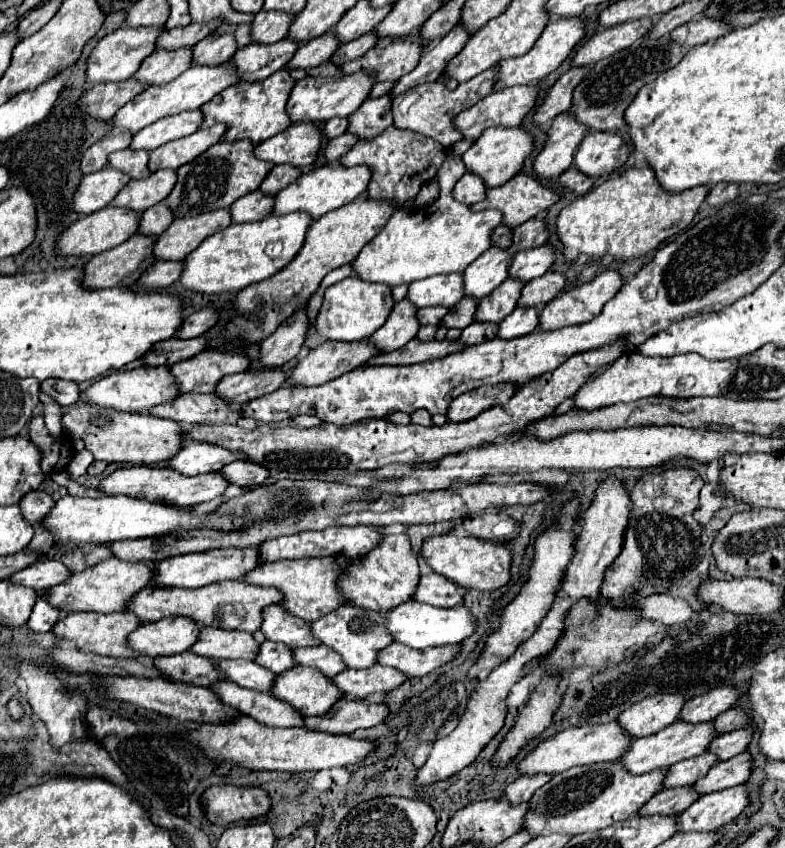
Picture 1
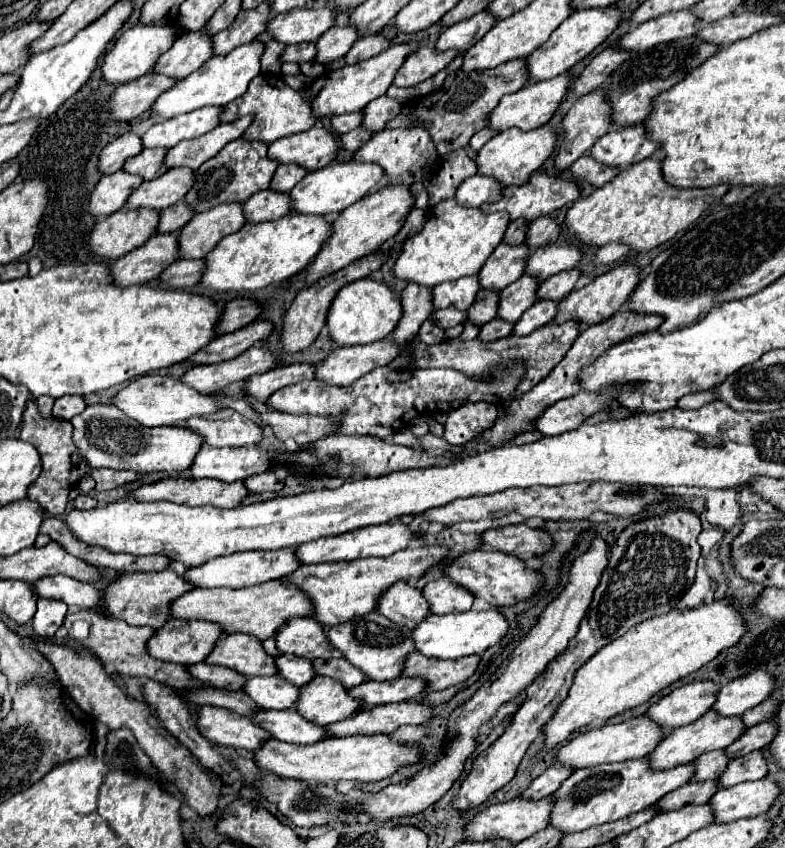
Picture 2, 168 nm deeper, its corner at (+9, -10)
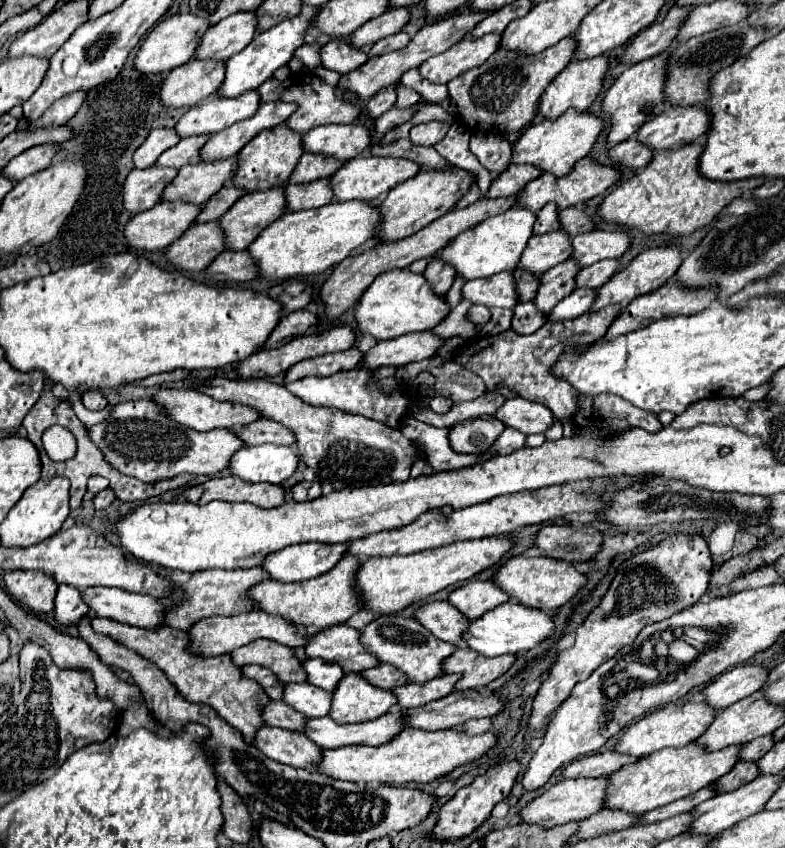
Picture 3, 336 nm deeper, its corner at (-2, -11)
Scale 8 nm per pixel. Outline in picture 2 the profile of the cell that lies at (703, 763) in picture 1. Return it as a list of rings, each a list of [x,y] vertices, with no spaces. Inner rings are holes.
[[[723,749],[703,753],[703,755],[699,755],[699,759],[695,759],[695,775],[691,781],[717,779],[725,771],[727,763],[729,763],[729,757],[725,755]]]

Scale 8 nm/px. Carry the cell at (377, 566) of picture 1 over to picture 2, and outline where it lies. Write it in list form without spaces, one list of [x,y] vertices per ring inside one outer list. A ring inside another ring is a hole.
[[[403,581],[395,583],[381,599],[379,599],[379,613],[383,613],[393,623],[405,625],[409,629],[415,627],[415,623],[421,623],[431,611],[427,599],[423,599],[421,591],[417,591],[413,585],[407,585]]]

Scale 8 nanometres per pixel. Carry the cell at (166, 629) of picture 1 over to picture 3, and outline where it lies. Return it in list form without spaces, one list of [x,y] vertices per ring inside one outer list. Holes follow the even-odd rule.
[[[252,610],[252,612],[242,612],[236,616],[210,616],[206,620],[196,622],[190,630],[188,630],[188,642],[190,642],[190,650],[192,654],[198,656],[220,656],[220,654],[230,654],[232,650],[256,640],[256,638],[268,638],[268,640],[276,640],[282,642],[290,648],[294,646],[304,646],[306,636],[298,638],[296,632],[302,632],[298,628],[294,628],[292,624],[288,624],[288,620],[280,618],[280,616],[270,616],[266,612],[260,610]]]

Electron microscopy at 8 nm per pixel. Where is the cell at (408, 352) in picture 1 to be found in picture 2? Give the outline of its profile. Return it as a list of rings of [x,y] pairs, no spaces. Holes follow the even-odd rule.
[[[567,321],[563,325],[557,325],[557,323],[543,325],[525,337],[509,335],[505,339],[487,341],[487,343],[481,339],[473,339],[473,341],[447,339],[439,345],[429,345],[429,347],[415,343],[413,345],[413,353],[415,353],[413,367],[445,367],[445,369],[463,371],[463,375],[473,377],[473,379],[491,379],[491,371],[495,371],[495,367],[503,367],[503,363],[515,363],[515,359],[519,359],[521,363],[525,363],[527,371],[525,371],[523,379],[519,381],[519,391],[515,391],[515,395],[511,397],[511,399],[515,399],[515,397],[531,391],[531,387],[535,387],[535,383],[539,383],[541,379],[545,379],[551,373],[551,369],[563,359],[563,355],[575,343],[575,339],[579,335],[579,327],[581,327],[581,323]]]

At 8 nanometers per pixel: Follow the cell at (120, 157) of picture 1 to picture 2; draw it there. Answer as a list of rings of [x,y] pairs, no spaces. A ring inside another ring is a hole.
[[[161,147],[161,149],[145,149],[141,155],[129,159],[125,163],[125,171],[133,173],[133,175],[139,175],[143,179],[155,179],[159,177],[161,173],[165,173],[165,167],[163,167],[163,159],[167,155],[169,149]]]

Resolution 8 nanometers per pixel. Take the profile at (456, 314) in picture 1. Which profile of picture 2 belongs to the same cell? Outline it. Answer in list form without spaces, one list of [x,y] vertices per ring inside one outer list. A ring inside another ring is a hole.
[[[483,289],[479,291],[475,303],[469,309],[469,321],[475,325],[485,325],[491,319],[497,317],[497,305],[499,305],[499,291]]]

